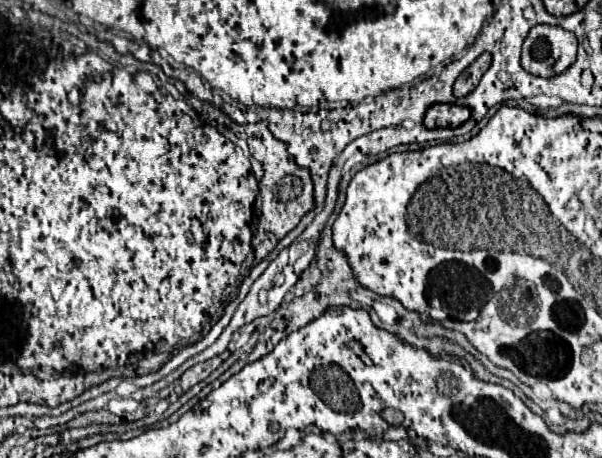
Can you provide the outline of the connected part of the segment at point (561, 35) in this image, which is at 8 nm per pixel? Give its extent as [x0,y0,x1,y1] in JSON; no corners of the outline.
[521,25,577,77]

